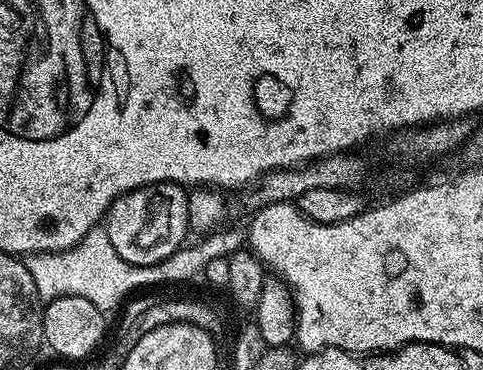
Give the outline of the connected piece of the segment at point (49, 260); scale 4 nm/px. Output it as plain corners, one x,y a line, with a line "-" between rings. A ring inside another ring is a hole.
98,225
92,227
87,237
83,237
83,241
71,249
41,251
38,255
28,256
24,265
31,273
31,281
35,281
37,296
43,301
59,297
83,297
100,311
112,313
132,291
137,291
140,287
161,287
164,283
185,283
188,279
197,279
212,260
228,257
242,250
247,243
246,228
228,227
205,235
194,247
183,245
178,251
171,253
171,257
155,265
131,265
123,261
119,253
115,253
111,237
107,237
104,226

